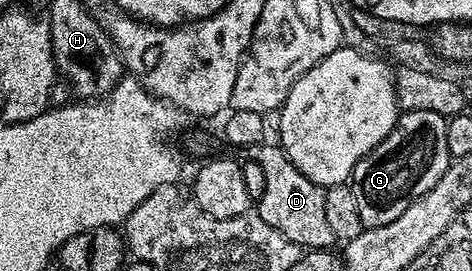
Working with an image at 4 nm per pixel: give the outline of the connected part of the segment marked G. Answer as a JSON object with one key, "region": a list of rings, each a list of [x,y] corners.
{"region":[[[405,111],[396,120],[396,127],[380,142],[358,165],[354,165],[350,186],[354,197],[358,197],[358,213],[362,213],[365,227],[377,227],[394,221],[394,217],[402,217],[418,197],[425,195],[446,173],[450,156],[446,149],[446,125],[448,119],[434,112]]]}

